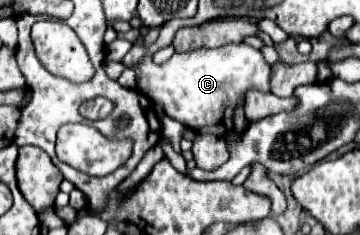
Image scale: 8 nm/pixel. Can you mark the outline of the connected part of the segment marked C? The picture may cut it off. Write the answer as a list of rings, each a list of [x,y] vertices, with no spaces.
[[[230,44],[230,46],[222,46],[222,48],[198,48],[192,52],[184,52],[184,54],[174,54],[168,62],[164,62],[162,66],[154,64],[152,58],[144,58],[136,70],[136,74],[140,76],[140,90],[162,104],[164,112],[190,126],[196,132],[212,132],[216,136],[226,136],[234,130],[234,114],[242,102],[242,98],[246,98],[248,90],[260,90],[260,92],[270,92],[270,80],[272,80],[272,66],[266,64],[264,56],[260,50],[248,46],[248,44]]]

